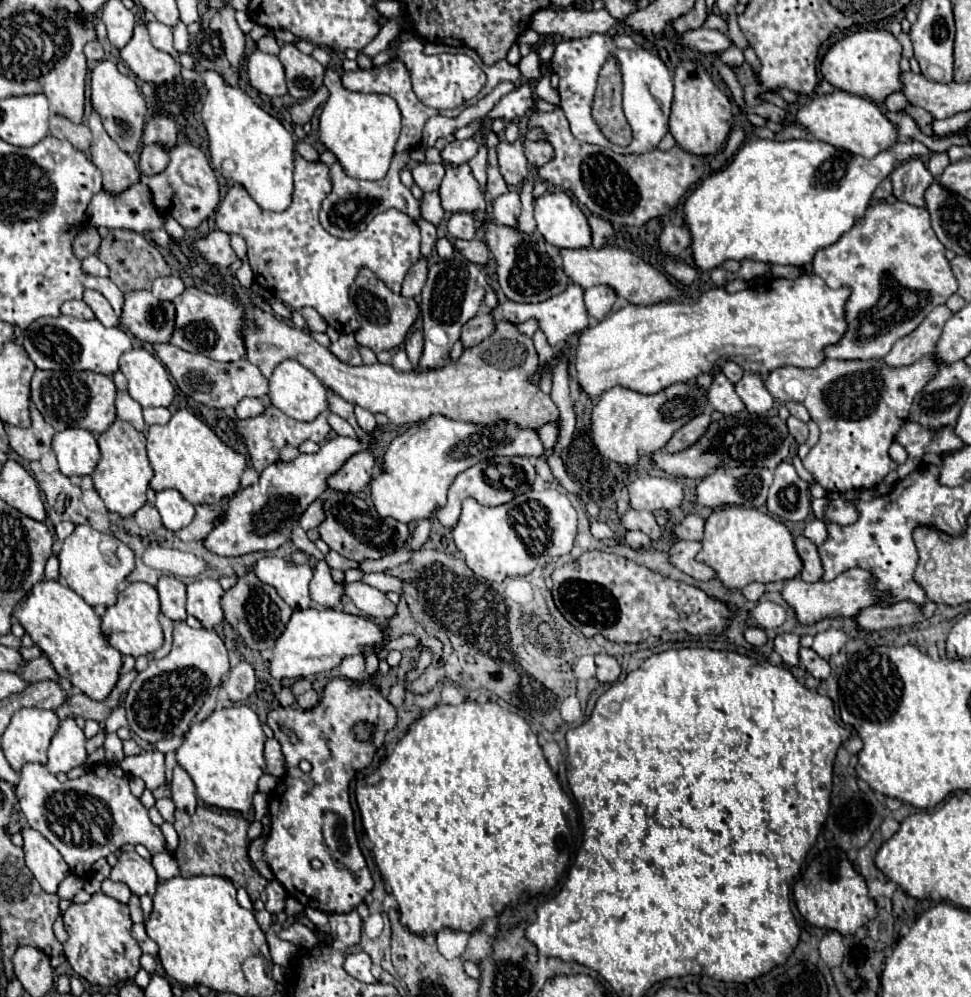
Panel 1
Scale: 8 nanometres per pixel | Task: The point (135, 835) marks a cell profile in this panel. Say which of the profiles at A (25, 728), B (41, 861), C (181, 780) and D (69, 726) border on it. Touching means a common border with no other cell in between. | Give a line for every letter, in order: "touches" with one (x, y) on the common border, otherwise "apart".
A: touches (31, 762)
B: touches (51, 843)
C: apart
D: touches (49, 771)

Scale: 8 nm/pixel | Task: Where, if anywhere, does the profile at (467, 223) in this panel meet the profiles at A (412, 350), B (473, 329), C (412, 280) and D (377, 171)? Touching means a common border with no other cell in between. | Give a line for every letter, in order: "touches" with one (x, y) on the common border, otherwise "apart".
A: apart
B: apart
C: apart
D: apart

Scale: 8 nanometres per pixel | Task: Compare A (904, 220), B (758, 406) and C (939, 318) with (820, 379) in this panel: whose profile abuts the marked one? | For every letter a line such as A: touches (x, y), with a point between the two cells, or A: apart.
A: touches (853, 359)
B: touches (767, 390)
C: touches (903, 365)

